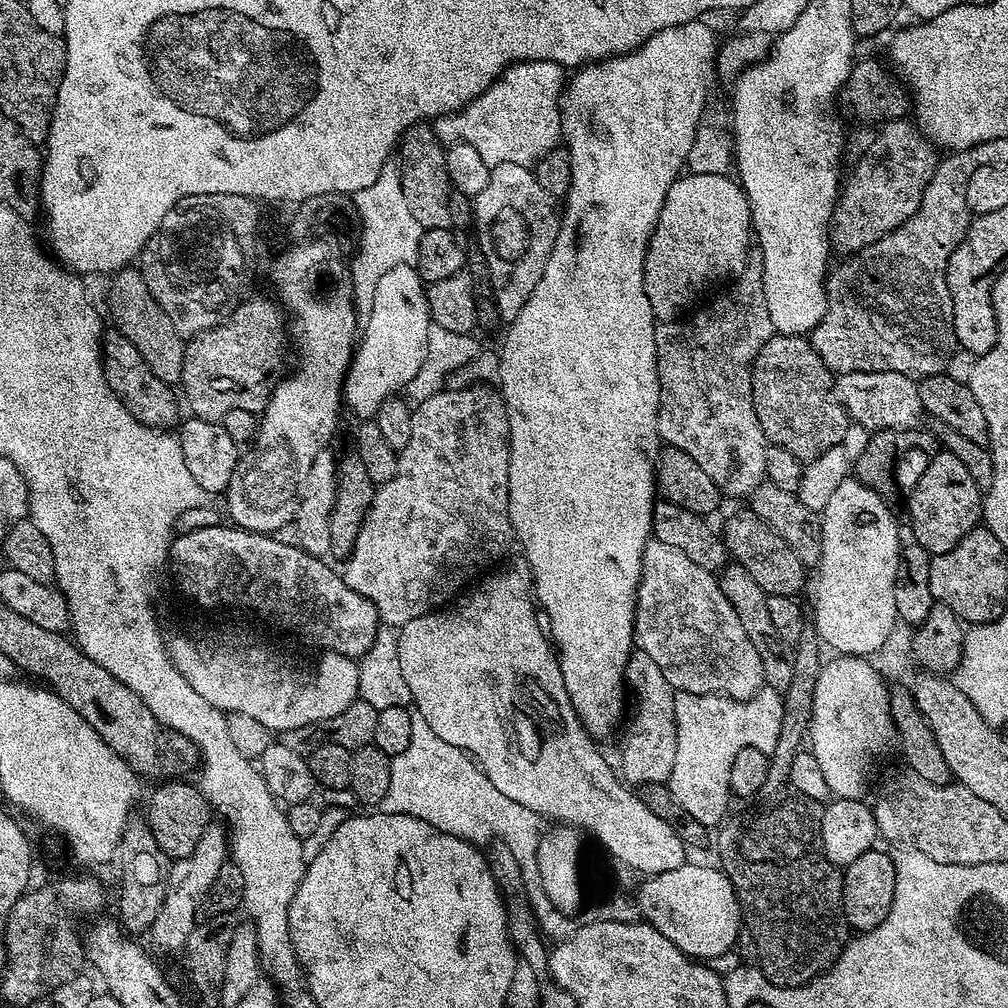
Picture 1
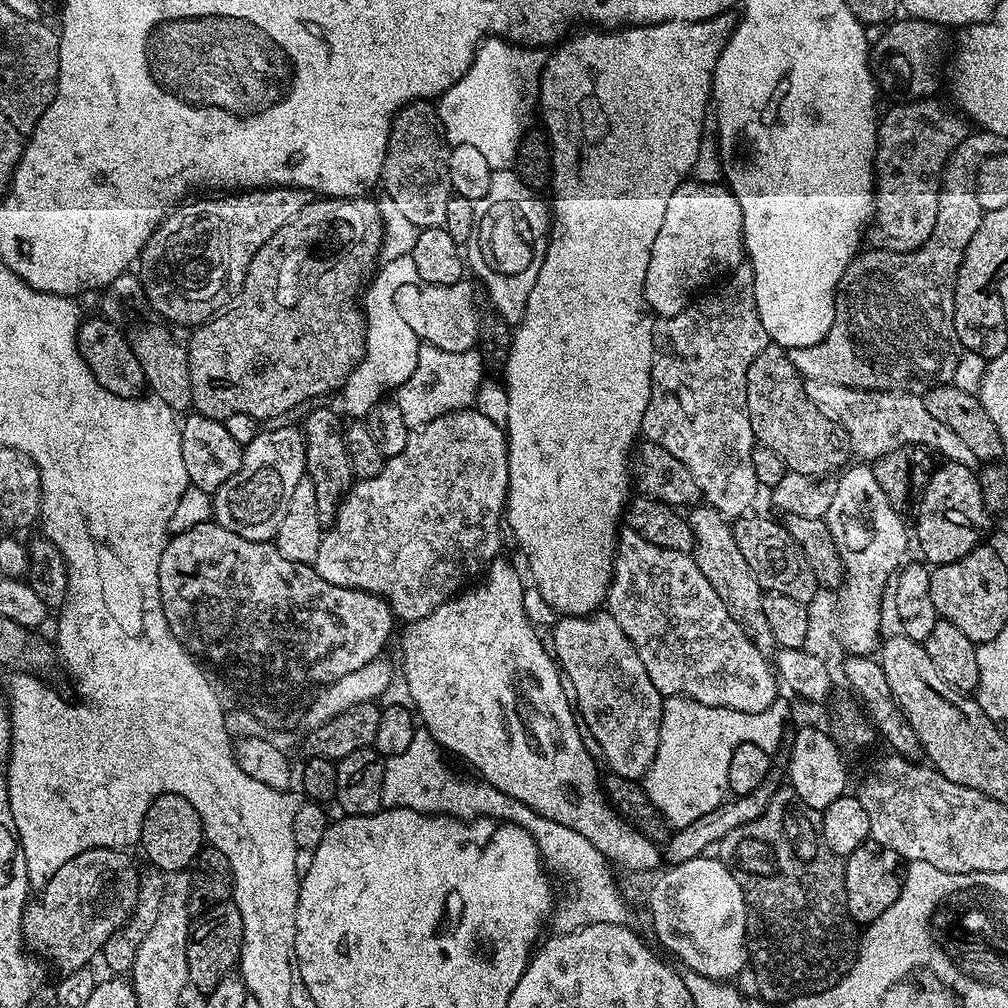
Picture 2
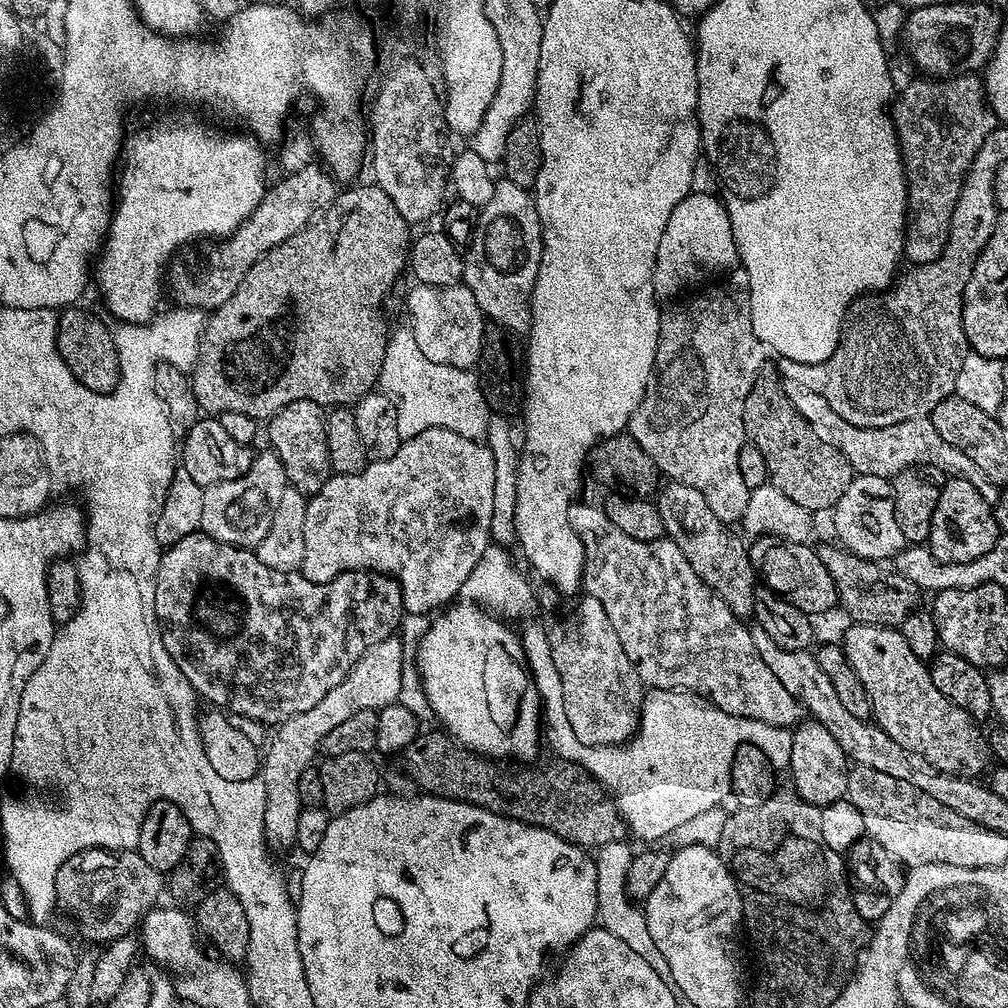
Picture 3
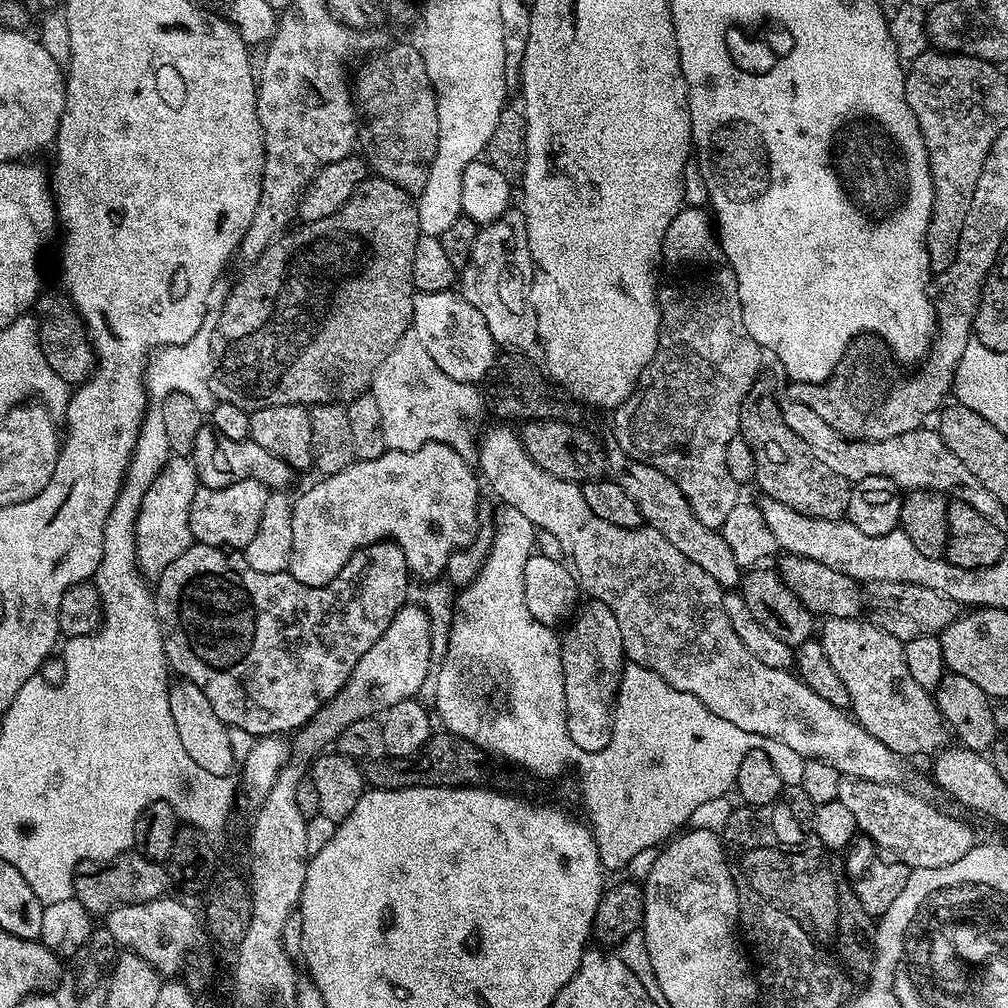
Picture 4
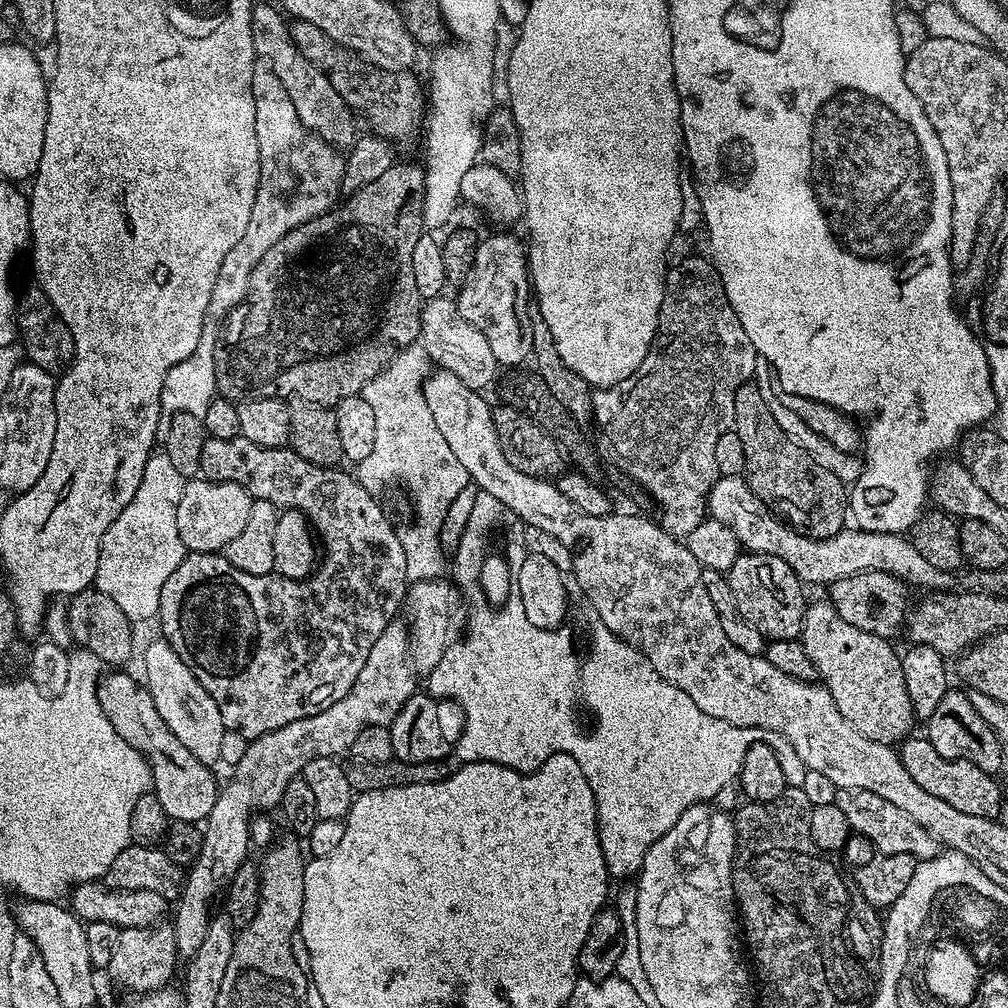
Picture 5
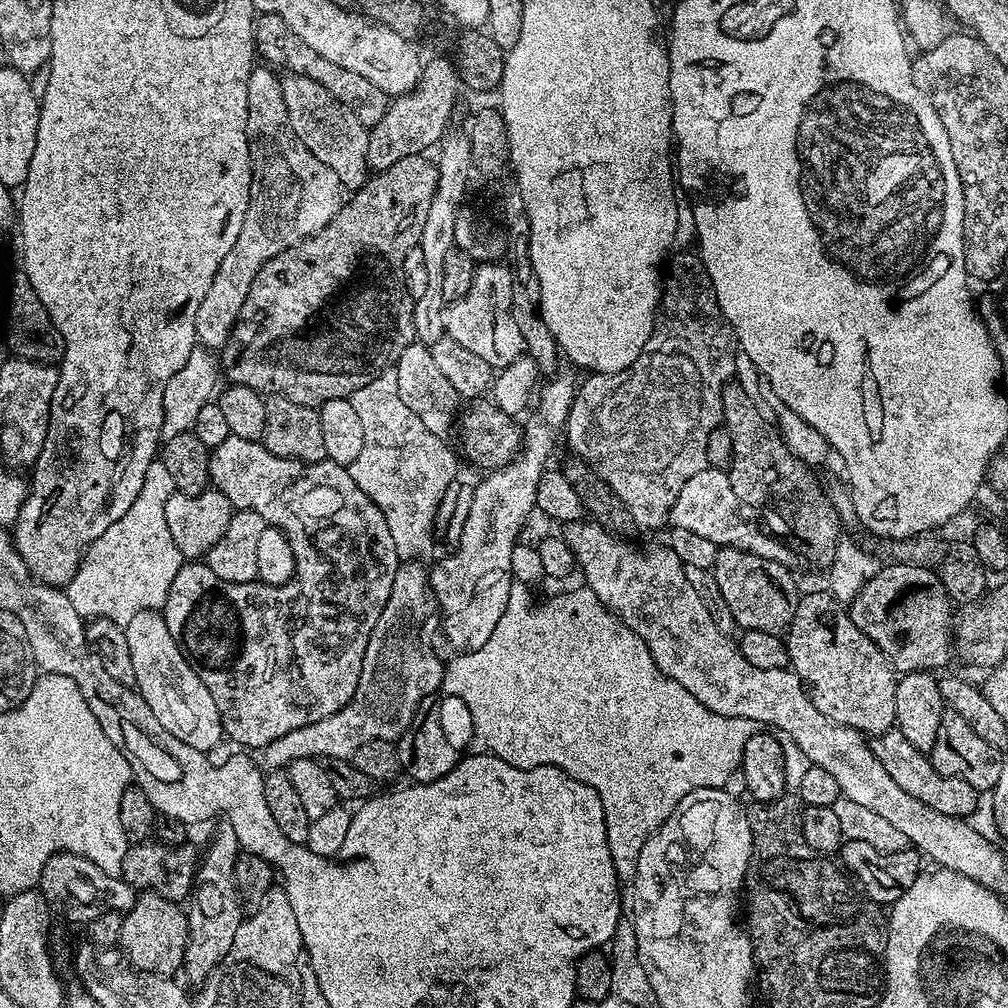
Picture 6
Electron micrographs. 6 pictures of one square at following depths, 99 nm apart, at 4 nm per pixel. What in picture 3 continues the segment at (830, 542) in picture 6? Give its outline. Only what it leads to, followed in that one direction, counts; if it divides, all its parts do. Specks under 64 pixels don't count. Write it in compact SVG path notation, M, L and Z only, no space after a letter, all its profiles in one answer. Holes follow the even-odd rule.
M779 375L757 376L746 398L744 430L750 443L762 452L771 483L809 512L819 514L823 508L831 509L841 503L853 487L850 462L835 446L818 438L810 422L798 414Z

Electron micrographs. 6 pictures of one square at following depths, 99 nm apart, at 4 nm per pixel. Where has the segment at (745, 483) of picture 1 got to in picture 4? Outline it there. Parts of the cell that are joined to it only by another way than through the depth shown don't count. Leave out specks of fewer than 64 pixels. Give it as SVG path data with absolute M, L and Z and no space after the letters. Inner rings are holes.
M721 266L717 272L709 271L701 284L696 284L693 288L688 288L683 292L680 288L664 288L661 287L658 292L660 301L660 345L656 348L656 353L651 362L646 366L646 370L640 373L640 379L636 385L636 391L630 393L627 398L622 401L619 406L611 413L612 416L612 432L616 435L618 448L625 453L626 456L634 460L640 460L644 464L654 466L666 474L672 481L682 490L682 494L688 499L688 505L691 506L692 512L696 515L696 520L702 522L702 526L723 529L726 522L726 514L730 514L730 510L734 510L734 506L738 503L738 484L730 476L730 471L726 466L726 446L732 438L738 435L740 430L740 407L742 406L742 398L746 398L746 394L757 383L756 375L760 372L760 356L762 357L762 349L758 342L754 342L754 338L750 338L750 334L744 325L742 318L742 306L738 298L738 282L736 276L732 273L731 268Z

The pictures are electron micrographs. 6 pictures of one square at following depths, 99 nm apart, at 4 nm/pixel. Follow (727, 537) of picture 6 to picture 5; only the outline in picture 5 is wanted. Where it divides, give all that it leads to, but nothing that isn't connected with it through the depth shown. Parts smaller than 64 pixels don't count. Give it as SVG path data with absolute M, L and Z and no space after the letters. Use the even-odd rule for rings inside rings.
M720 476L708 492L706 512L711 519L724 524L734 533L748 552L782 558L790 570L805 585L831 586L838 578L863 572L885 572L909 585L917 584L924 590L952 590L957 587L957 573L930 566L907 535L895 532L864 532L852 526L830 538L816 540L805 532L797 532L791 524L780 519L767 504L763 504L750 490L748 481L741 476Z

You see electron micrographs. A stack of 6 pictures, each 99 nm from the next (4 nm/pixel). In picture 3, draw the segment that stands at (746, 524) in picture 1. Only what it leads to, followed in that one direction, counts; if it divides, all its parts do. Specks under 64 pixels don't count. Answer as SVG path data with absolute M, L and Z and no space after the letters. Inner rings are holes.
M757 536L751 541L748 556L759 579L783 600L789 600L798 610L809 614L837 607L836 583L830 578L830 570L822 562L819 551L808 548L807 543L796 544L781 536Z

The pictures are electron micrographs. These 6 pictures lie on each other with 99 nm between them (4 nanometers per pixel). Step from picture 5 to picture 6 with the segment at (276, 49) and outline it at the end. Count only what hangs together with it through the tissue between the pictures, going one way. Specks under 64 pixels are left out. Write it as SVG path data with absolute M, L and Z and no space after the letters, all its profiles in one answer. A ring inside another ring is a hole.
M288 74L281 79L280 85L291 129L299 141L314 154L314 158L325 163L338 175L343 189L353 192L367 183L370 175L366 158L369 150L369 127L316 79Z

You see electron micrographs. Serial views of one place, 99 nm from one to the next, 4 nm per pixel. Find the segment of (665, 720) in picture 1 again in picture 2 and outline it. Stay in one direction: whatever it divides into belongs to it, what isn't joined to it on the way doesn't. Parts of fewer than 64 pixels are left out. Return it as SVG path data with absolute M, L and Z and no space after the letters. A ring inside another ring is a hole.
M597 610L590 616L561 615L557 620L550 648L563 679L570 685L575 711L586 725L587 735L596 739L599 755L602 760L604 755L615 775L640 780L654 762L660 745L665 697L650 680L638 650L607 610Z

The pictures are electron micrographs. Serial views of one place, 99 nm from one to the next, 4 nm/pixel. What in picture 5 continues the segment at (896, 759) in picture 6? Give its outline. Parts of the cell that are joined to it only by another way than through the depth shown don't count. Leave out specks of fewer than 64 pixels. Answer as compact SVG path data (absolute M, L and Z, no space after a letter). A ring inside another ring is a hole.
M927 738L912 739L905 739L899 745L898 755L902 766L906 766L906 774L910 774L910 778L914 778L914 782L918 782L918 786L922 786L922 790L934 794L934 798L942 798L942 802L954 806L954 810L962 810L962 814L989 818L999 817L1000 784L993 773L978 770L978 766L974 766L974 762L942 758L942 754L938 754L938 750L934 750L934 746Z

